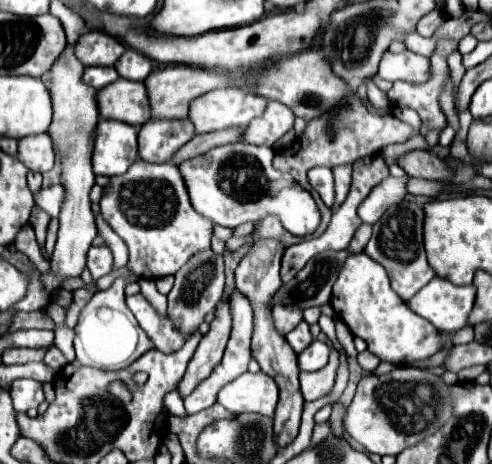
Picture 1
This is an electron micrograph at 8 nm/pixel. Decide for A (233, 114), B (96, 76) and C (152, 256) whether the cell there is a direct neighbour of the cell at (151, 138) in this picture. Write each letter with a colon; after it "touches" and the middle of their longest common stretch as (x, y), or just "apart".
A: touches (191, 124)
B: apart
C: touches (153, 162)

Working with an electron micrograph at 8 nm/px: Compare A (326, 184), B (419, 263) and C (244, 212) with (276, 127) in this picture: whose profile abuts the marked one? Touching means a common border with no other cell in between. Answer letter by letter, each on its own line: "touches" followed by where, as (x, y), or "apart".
A: apart
B: apart
C: touches (257, 144)

